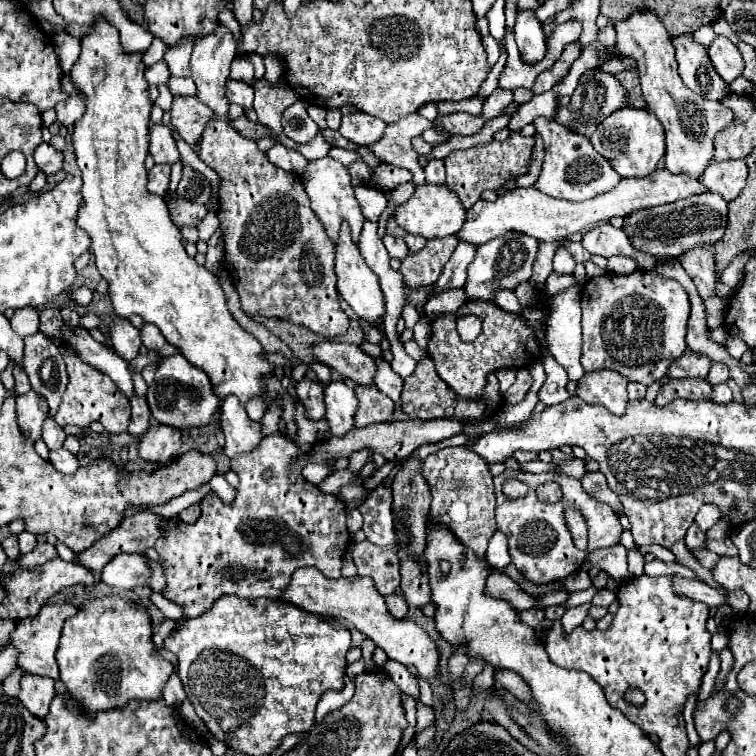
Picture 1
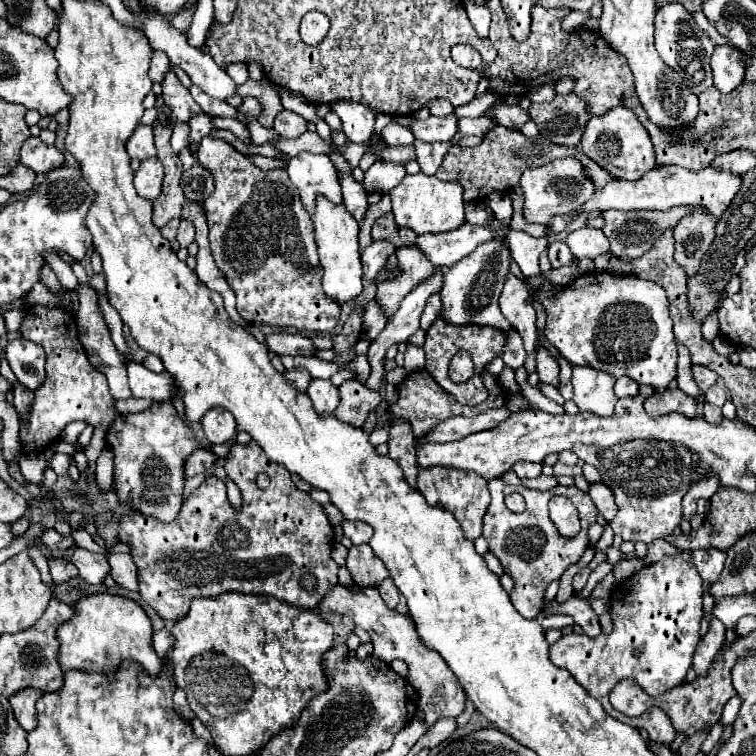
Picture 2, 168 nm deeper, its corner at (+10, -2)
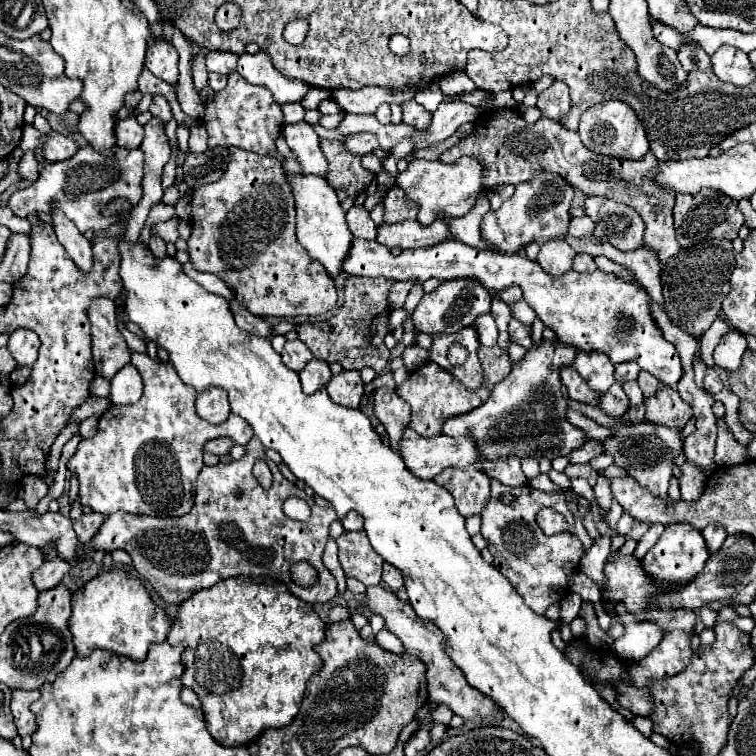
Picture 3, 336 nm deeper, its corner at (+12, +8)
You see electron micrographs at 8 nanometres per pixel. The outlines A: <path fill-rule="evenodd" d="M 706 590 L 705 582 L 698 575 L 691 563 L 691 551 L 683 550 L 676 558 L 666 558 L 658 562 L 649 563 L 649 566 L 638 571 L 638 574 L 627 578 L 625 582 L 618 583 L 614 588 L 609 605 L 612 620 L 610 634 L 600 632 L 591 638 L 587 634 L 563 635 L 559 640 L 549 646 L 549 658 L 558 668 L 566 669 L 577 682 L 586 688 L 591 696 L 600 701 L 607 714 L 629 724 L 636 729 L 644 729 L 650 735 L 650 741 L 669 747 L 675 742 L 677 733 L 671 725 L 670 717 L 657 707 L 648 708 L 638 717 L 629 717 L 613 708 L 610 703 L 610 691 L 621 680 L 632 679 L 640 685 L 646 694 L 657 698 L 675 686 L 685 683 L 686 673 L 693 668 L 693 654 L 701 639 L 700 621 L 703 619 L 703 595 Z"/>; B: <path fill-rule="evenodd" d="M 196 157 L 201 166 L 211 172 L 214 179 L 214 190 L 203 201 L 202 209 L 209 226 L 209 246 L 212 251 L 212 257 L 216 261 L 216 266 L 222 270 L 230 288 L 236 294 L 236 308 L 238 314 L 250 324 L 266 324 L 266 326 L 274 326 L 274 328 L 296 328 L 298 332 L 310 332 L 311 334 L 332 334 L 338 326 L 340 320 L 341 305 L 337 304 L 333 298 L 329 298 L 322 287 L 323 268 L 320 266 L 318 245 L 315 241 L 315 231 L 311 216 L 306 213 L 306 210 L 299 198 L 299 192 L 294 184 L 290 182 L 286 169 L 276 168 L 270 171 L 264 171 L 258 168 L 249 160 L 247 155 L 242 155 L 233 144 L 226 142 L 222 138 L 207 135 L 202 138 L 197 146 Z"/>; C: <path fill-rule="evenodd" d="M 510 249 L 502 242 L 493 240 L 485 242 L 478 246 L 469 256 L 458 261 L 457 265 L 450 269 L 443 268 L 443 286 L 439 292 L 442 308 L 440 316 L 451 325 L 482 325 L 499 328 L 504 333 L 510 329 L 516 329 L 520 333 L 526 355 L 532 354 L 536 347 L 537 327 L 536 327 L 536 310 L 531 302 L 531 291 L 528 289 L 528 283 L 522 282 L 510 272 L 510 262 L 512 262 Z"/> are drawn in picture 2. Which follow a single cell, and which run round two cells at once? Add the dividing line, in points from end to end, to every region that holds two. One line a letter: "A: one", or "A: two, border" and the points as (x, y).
A: one
B: one
C: two, border (510, 274), (503, 283), (498, 299), (498, 307), (513, 328)

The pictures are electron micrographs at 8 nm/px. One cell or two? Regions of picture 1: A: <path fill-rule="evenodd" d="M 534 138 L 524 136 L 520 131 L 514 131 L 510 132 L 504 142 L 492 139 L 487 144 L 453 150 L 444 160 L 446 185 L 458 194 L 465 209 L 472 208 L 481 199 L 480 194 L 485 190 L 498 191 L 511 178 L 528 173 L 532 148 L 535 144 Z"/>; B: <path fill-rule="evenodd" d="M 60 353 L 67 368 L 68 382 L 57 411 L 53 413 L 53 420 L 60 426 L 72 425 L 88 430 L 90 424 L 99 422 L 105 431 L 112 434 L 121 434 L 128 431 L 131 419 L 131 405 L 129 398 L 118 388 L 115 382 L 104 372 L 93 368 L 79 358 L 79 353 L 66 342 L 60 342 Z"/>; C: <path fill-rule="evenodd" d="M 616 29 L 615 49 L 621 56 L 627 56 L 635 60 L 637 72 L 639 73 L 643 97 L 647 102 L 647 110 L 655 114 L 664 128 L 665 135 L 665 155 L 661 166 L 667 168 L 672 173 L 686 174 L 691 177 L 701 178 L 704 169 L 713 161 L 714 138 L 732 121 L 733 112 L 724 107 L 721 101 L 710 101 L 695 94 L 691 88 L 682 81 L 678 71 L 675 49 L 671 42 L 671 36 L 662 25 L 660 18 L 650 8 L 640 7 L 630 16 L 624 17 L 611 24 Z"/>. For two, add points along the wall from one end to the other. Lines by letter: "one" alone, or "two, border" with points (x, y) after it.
A: one
B: one
C: one

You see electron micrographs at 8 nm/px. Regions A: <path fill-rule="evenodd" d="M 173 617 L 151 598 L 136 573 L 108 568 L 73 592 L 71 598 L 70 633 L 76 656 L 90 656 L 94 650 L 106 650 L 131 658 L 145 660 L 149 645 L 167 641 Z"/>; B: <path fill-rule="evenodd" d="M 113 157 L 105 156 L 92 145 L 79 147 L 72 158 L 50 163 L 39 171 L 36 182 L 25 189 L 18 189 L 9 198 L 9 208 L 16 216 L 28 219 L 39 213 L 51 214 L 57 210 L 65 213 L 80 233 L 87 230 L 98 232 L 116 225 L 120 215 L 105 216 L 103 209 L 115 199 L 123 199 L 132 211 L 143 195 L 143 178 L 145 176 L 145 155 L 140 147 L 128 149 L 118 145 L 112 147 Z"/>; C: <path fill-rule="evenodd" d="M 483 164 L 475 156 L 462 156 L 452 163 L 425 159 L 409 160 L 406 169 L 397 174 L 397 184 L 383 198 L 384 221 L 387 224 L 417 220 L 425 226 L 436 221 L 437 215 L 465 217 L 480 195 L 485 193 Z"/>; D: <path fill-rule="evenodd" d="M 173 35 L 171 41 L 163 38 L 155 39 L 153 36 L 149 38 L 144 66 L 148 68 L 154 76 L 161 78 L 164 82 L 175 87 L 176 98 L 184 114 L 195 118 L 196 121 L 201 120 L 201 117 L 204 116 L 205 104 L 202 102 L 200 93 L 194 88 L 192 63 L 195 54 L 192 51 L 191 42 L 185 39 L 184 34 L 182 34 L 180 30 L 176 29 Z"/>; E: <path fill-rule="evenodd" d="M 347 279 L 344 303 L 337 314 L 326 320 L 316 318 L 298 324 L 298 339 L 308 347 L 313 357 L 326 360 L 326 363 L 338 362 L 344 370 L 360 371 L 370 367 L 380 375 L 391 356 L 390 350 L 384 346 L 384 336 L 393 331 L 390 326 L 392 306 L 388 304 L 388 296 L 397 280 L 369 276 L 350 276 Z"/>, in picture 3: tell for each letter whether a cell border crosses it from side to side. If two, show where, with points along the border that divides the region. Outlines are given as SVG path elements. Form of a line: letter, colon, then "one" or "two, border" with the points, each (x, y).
A: one
B: one
C: two, border (395, 187), (397, 186), (404, 193), (404, 196), (418, 207), (417, 219)
D: two, border (171, 41), (178, 54), (178, 77), (175, 86)
E: one

